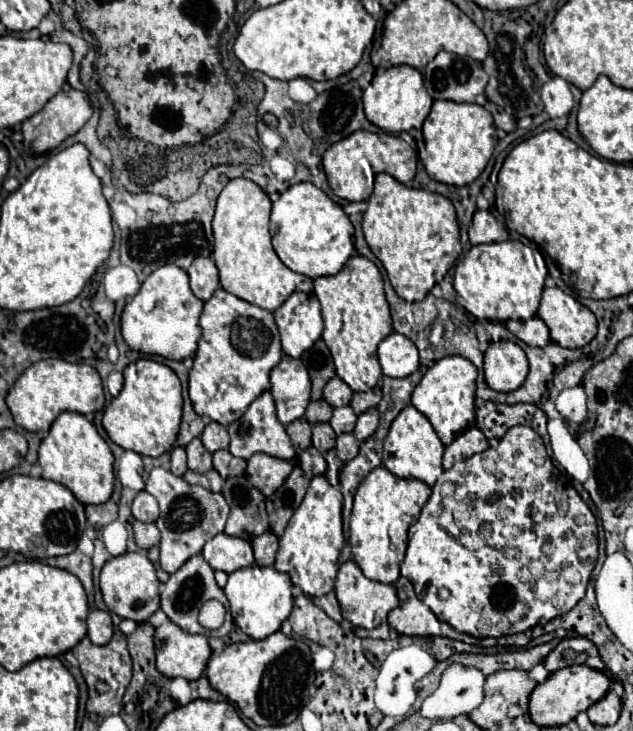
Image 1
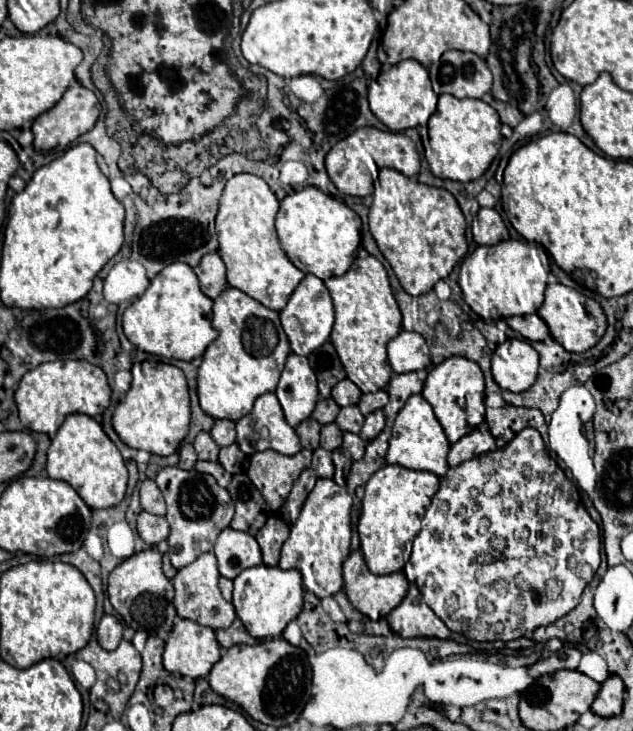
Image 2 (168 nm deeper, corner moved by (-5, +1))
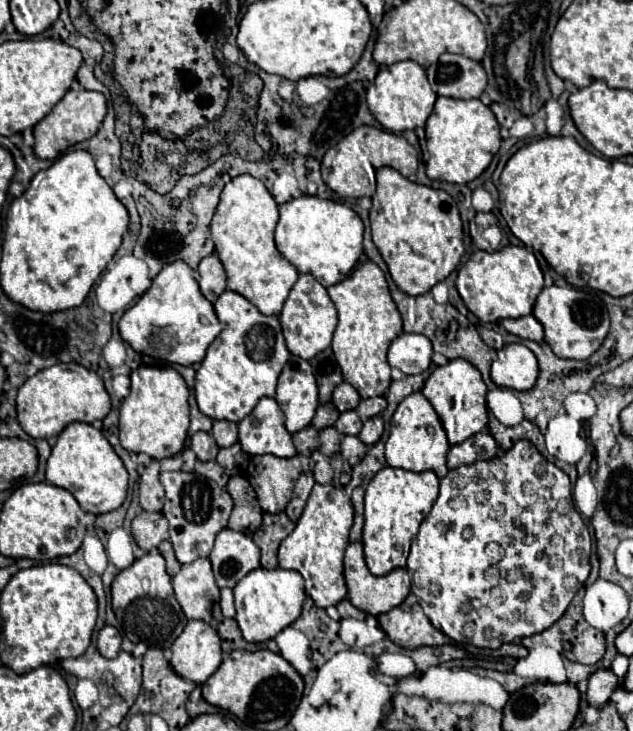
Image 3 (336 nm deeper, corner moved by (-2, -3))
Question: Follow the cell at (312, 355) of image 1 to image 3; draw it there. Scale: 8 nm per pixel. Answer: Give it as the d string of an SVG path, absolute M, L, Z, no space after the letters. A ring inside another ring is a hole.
M330 348L320 352L316 358L312 358L310 364L314 366L314 376L320 390L320 404L326 404L332 398L332 390L342 382L340 366Z

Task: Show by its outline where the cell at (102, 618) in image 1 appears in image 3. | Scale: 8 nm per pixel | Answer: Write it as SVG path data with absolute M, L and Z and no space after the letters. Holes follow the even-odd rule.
M104 626L98 634L98 650L104 658L116 658L120 652L120 632L114 626Z

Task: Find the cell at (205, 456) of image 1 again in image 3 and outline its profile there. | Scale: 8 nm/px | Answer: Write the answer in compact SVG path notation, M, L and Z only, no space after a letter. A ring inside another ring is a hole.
M196 432L190 438L190 448L194 450L194 454L198 456L198 460L214 460L218 454L218 444L214 442L214 438L208 432Z

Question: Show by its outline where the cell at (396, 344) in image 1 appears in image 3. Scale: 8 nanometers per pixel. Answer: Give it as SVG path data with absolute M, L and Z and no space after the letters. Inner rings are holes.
M400 334L388 350L388 362L392 368L400 368L406 374L420 374L428 370L432 358L432 344L422 334Z

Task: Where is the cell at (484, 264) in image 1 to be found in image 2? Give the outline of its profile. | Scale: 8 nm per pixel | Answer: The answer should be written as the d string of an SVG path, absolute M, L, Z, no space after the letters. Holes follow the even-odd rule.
M507 240L493 246L477 246L473 254L469 254L459 272L459 286L463 290L463 300L469 304L469 308L479 314L485 322L509 318L509 316L523 316L523 314L535 314L539 306L543 304L543 292L548 284L549 267L543 264L542 255L545 249L536 243L525 240Z

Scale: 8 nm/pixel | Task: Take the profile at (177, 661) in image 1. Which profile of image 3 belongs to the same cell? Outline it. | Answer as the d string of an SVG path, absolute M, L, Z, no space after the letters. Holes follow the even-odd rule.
M190 620L172 644L172 668L182 678L204 684L218 670L220 662L222 650L216 628L202 620Z

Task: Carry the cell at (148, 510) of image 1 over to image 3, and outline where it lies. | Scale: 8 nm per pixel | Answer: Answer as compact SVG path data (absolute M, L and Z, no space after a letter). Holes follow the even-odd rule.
M152 460L140 476L140 506L146 512L160 512L164 504L164 486L160 482L160 462Z

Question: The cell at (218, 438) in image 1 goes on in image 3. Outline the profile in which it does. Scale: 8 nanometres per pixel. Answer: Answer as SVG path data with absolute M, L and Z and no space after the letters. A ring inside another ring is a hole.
M216 420L214 428L212 428L212 438L222 448L232 446L238 440L238 424L236 422L228 422L228 420Z

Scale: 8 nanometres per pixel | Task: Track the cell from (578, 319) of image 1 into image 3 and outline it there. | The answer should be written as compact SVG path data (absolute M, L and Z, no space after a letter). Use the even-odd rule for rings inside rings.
M570 286L544 288L538 294L532 314L534 318L538 318L538 322L542 322L544 340L550 344L552 352L558 358L570 358L570 360L590 358L600 348L600 344L604 342L610 330L610 316L608 316L606 304L590 296L586 290L578 290Z

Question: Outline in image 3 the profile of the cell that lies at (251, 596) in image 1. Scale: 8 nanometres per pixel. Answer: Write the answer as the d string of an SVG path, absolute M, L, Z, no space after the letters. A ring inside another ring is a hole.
M258 568L236 584L234 598L236 598L236 622L246 642L266 642L272 640L280 630L290 626L300 616L306 598L304 578L296 570Z

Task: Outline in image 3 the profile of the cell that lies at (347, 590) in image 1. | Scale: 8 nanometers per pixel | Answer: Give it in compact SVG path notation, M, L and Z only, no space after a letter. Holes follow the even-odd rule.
M352 542L348 544L346 548L346 554L344 554L344 578L346 578L346 586L348 586L348 600L364 610L366 614L372 614L372 616L378 616L378 614L384 614L392 608L396 608L398 604L404 602L404 598L410 594L410 586L412 586L412 580L408 576L408 572L404 568L396 568L392 572L388 572L386 576L374 576L366 562L364 562L364 552L362 552L362 544L360 542Z

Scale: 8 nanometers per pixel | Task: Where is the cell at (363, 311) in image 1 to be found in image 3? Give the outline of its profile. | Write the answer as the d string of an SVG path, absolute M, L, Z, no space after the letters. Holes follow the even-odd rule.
M370 260L358 264L350 276L328 288L338 310L338 326L332 340L334 356L342 368L344 380L350 382L362 398L384 396L392 378L386 352L392 340L402 334L400 312L388 292L384 272Z

